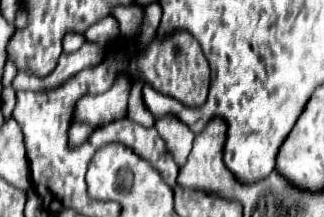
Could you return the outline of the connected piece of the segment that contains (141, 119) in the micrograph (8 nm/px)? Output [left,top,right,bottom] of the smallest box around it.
[128,79,156,127]

